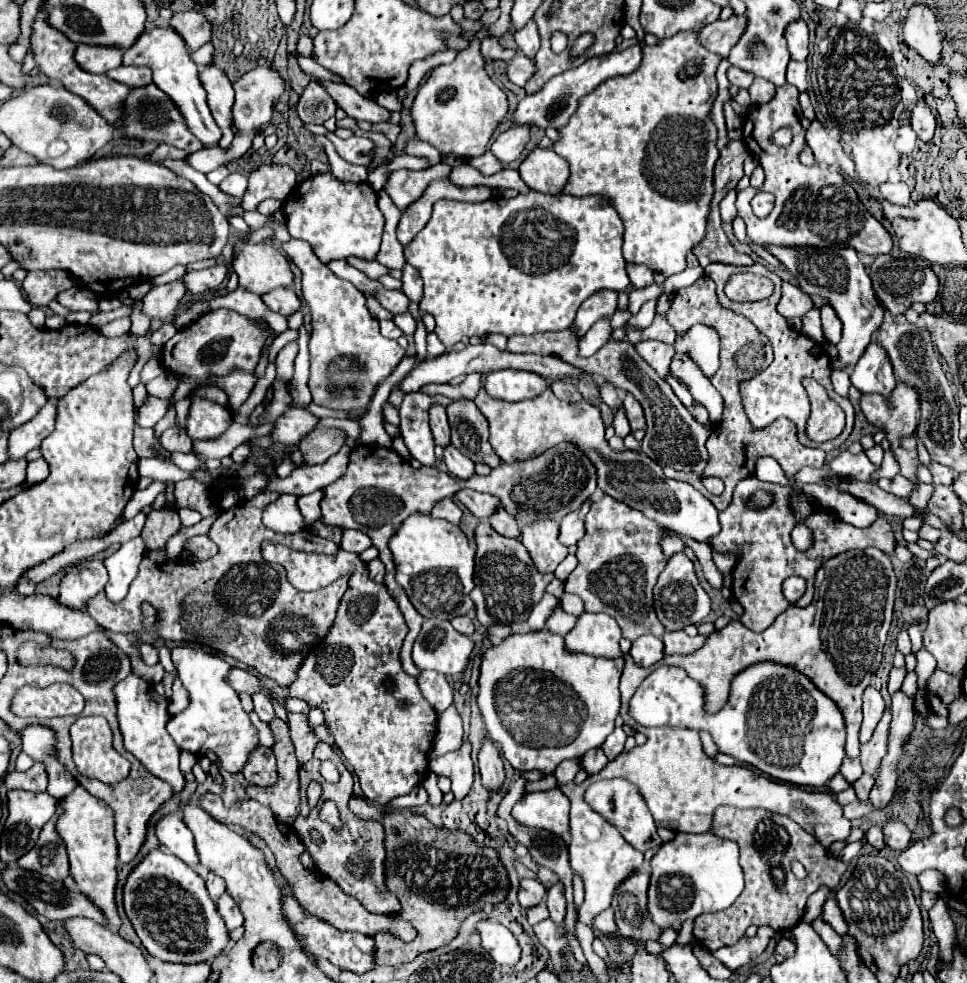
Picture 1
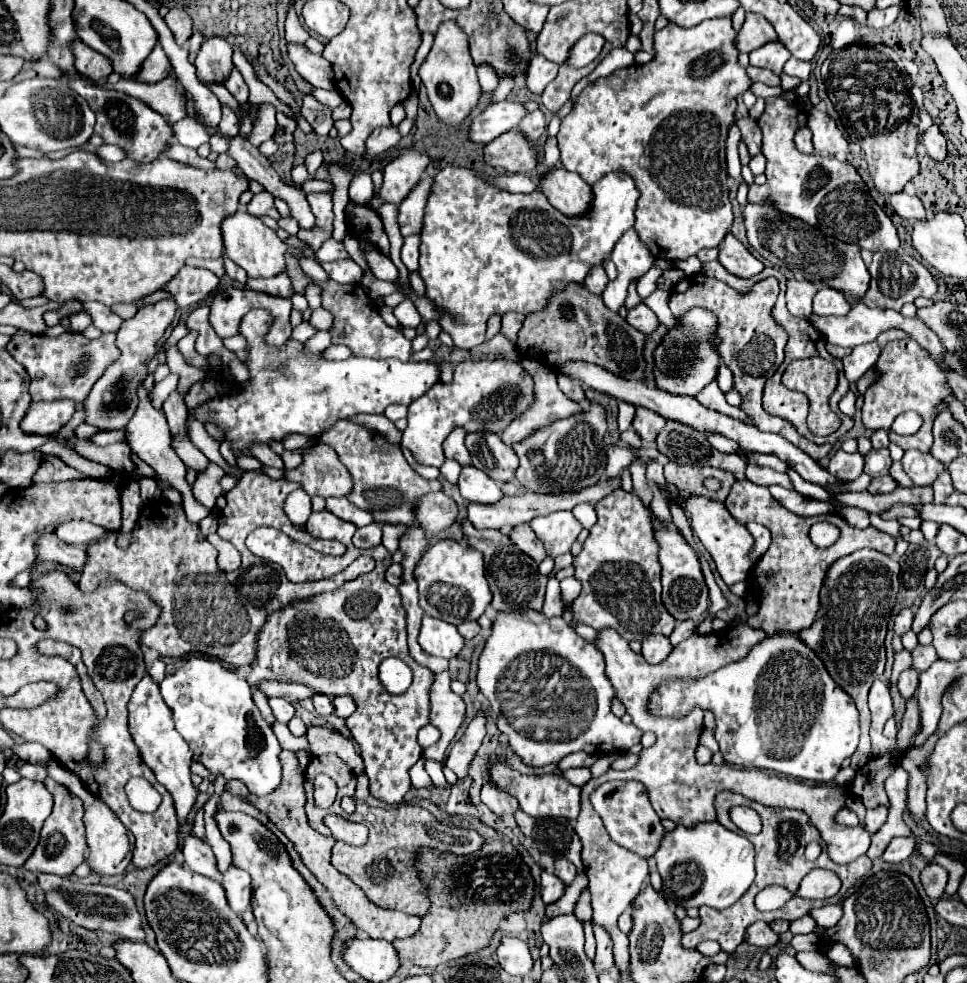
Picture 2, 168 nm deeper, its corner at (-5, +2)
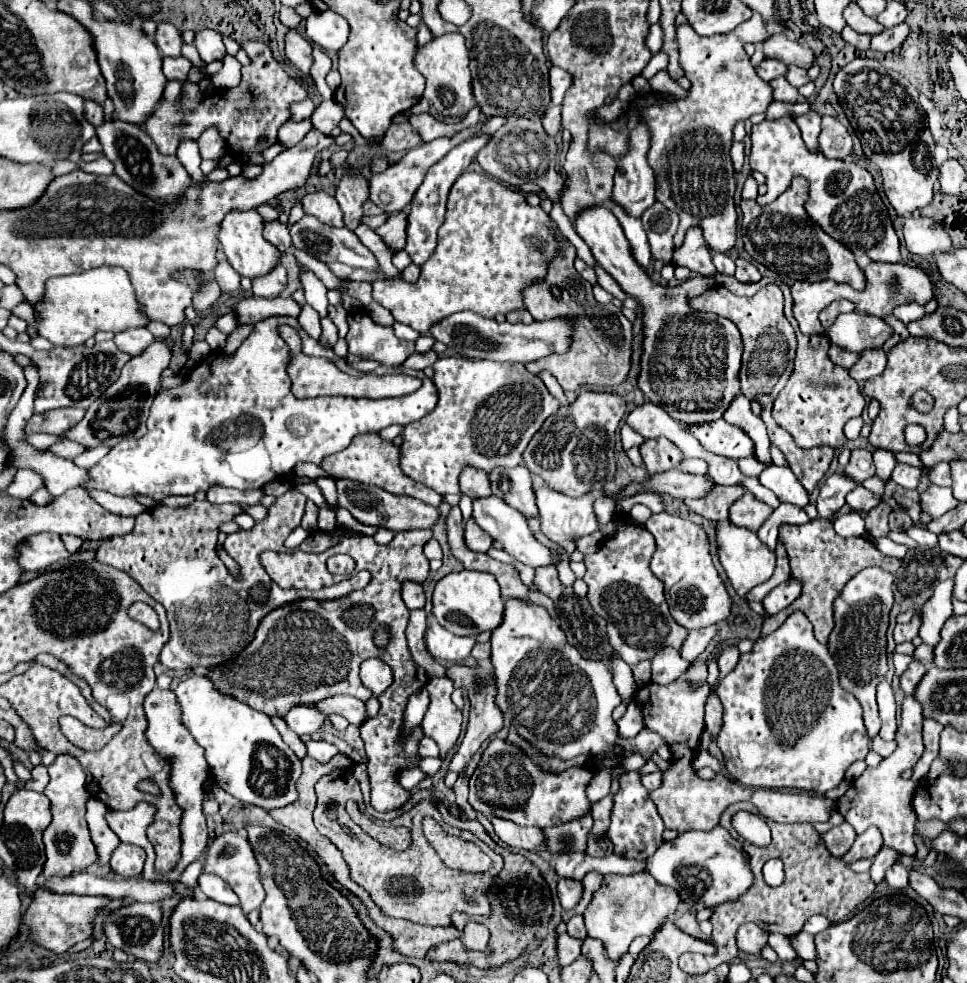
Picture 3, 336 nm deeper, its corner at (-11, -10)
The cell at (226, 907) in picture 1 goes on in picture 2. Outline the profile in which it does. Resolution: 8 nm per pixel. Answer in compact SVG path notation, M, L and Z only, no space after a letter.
M231 866L221 880L221 886L227 892L227 902L231 910L241 916L251 906L251 878L245 870Z

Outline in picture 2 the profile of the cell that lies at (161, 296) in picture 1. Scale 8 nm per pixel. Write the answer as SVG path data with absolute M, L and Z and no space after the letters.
M165 298L151 306L141 308L133 318L123 322L123 326L117 332L117 344L119 344L121 356L95 382L91 394L83 402L87 412L87 418L85 418L87 424L93 424L101 430L119 430L129 424L137 408L137 384L147 376L145 362L155 356L157 340L165 334L167 326L171 324L175 310L177 310L175 302L171 298Z

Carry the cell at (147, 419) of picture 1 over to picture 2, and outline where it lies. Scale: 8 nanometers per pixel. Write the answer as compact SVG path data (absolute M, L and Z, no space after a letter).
M121 430L121 432L97 432L97 434L93 434L93 442L97 442L99 446L107 446L113 442L125 442L125 430Z

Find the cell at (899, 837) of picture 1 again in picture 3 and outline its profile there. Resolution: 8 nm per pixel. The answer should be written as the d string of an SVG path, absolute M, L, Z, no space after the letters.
M893 864L889 870L887 870L887 884L893 888L893 890L905 890L909 886L909 870L905 866L899 866L899 864Z

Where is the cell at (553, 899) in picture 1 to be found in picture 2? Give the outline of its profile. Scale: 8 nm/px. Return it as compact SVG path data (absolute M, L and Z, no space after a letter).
M559 858L559 860L555 860L555 876L559 876L559 880L563 880L565 886L569 886L575 880L577 872L571 862L567 862L565 858Z

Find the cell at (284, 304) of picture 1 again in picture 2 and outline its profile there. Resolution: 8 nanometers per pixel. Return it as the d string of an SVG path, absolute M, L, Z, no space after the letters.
M285 272L273 278L249 278L247 286L253 288L255 292L265 292L269 296L283 296L283 298L289 298L295 292Z

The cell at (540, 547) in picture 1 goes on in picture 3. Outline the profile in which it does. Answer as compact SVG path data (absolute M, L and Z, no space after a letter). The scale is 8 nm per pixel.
M535 484L533 490L535 490L539 516L541 516L541 532L549 540L561 544L567 552L575 550L573 542L571 542L573 536L587 536L587 534L593 534L593 532L607 532L607 538L615 536L615 532L617 532L617 522L615 520L611 520L611 522L607 522L603 526L597 522L597 516L593 512L593 494L591 492L587 492L585 496L573 500L573 498L569 498L565 494L559 494L559 492L555 492L551 488L545 488L545 486Z

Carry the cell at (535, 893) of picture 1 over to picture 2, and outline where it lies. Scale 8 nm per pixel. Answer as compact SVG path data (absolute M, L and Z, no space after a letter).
M549 872L541 874L541 898L543 898L545 904L559 900L563 896L563 892L565 892L563 882L557 876L553 876Z

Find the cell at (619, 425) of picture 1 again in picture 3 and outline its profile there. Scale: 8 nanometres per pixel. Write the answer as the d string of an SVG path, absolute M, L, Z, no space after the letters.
M653 514L645 528L657 542L651 572L665 584L665 598L675 622L687 630L697 630L727 620L731 614L731 596L713 566L705 530L691 520L671 514Z

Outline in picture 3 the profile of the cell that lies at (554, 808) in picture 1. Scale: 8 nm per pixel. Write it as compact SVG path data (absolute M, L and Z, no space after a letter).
M493 738L481 754L481 760L469 780L469 804L485 814L511 820L519 826L557 826L573 818L583 816L591 804L585 788L593 780L593 770L585 766L573 766L563 772L543 770L515 744Z

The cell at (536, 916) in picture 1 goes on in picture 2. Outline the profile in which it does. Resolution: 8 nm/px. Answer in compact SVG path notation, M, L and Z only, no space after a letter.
M579 874L577 880L571 882L571 886L565 890L565 894L557 902L553 902L553 904L549 904L545 908L545 916L547 918L553 918L553 916L559 916L559 914L571 914L573 908L575 908L577 898L579 898L579 894L581 894L581 890L585 886L587 886L587 876L585 874Z

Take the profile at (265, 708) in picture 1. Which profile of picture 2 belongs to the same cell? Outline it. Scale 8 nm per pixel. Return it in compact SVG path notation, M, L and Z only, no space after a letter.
M269 698L269 706L273 710L275 720L283 722L283 724L287 724L293 718L293 714L295 714L295 708L291 706L291 702L287 702L283 698Z

